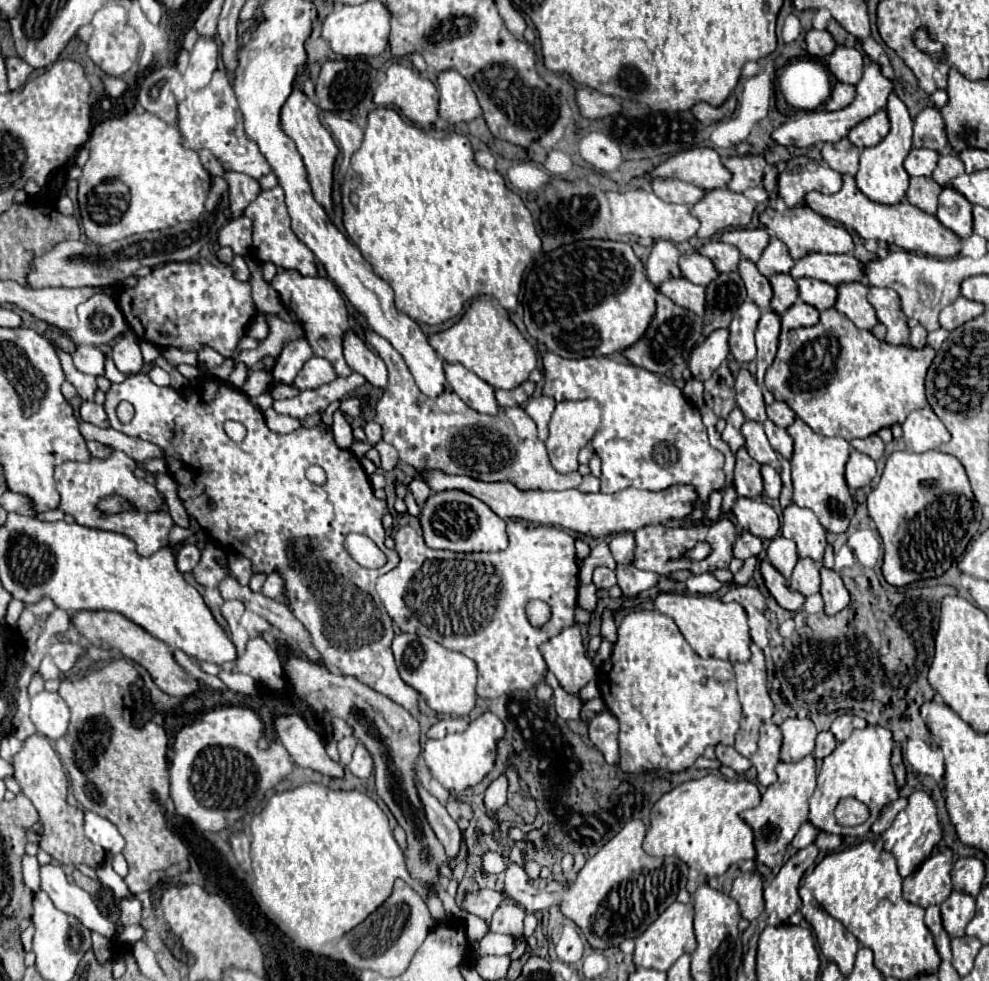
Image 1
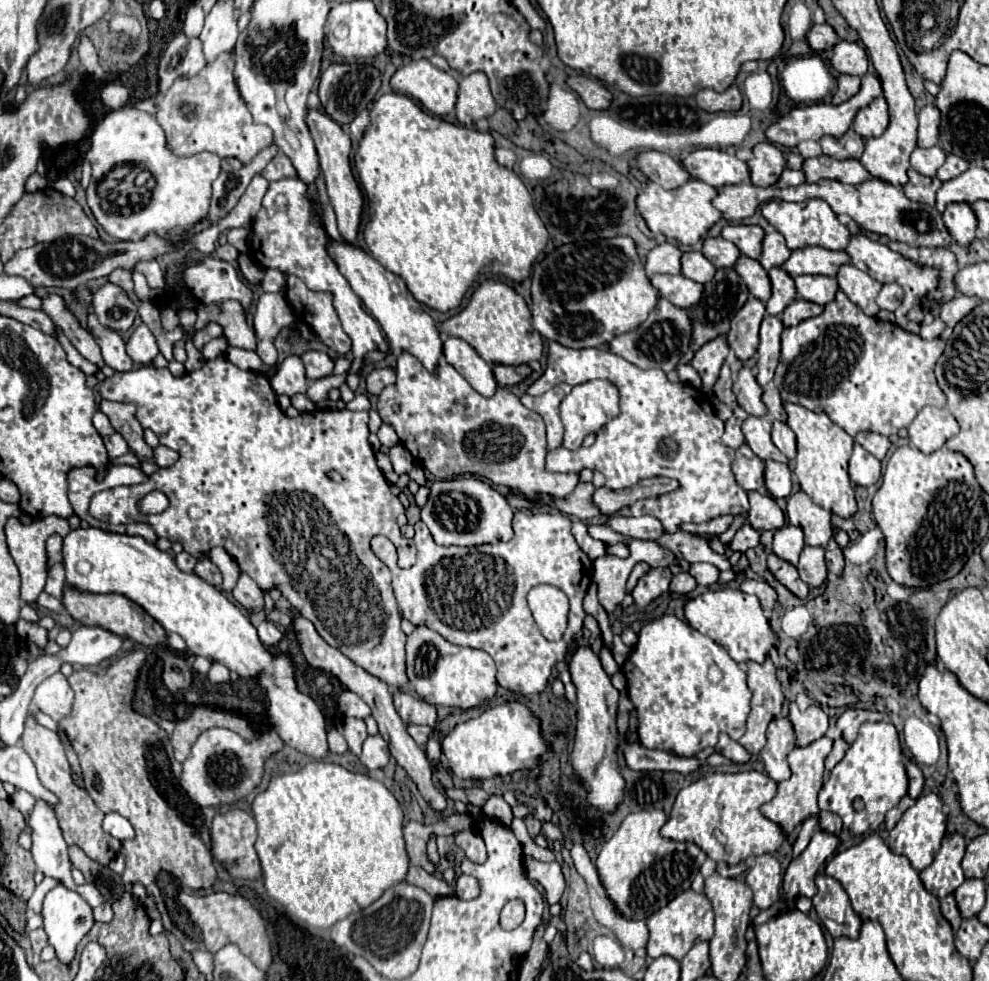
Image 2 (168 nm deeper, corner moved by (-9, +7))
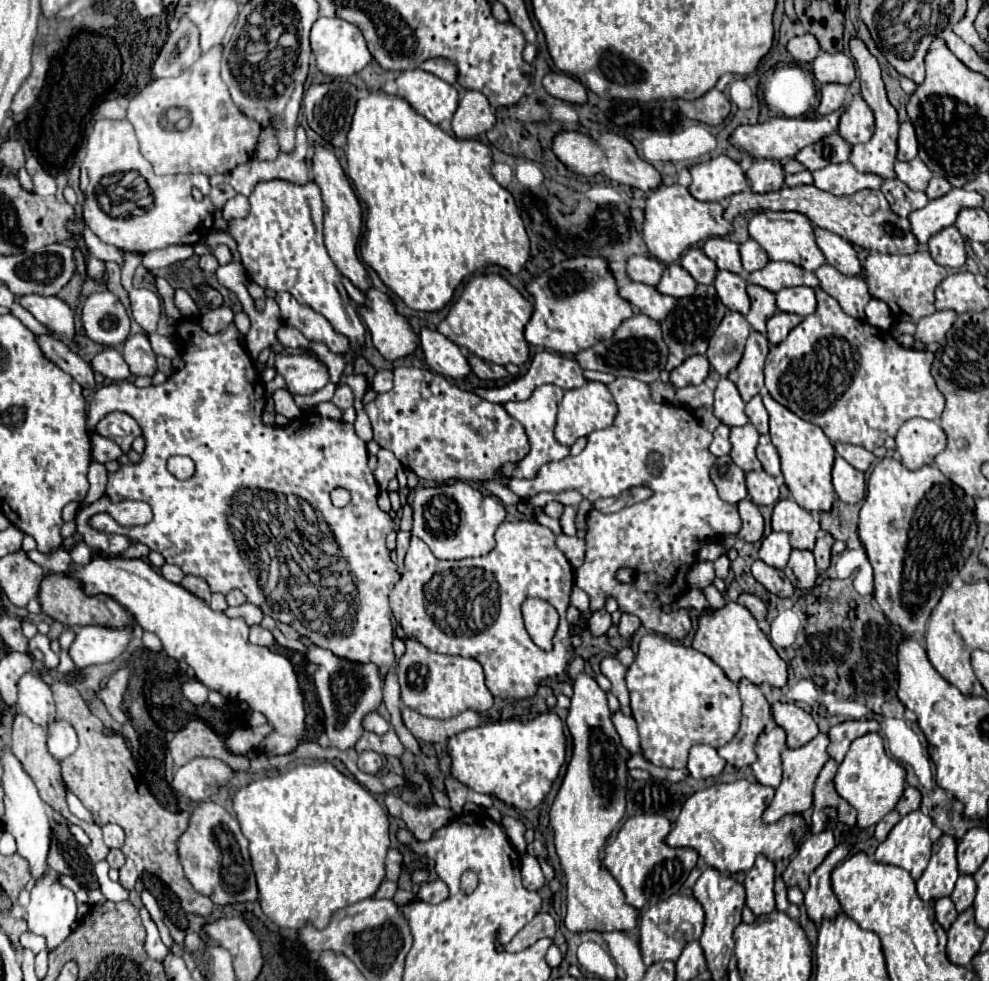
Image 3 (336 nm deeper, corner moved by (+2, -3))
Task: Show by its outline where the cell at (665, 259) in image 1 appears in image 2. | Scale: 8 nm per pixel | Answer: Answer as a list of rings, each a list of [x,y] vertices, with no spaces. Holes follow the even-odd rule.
[[[662,242],[658,246],[654,246],[648,256],[646,256],[646,264],[644,270],[648,276],[664,272],[664,274],[680,274],[680,256],[682,252],[670,244],[670,242]]]

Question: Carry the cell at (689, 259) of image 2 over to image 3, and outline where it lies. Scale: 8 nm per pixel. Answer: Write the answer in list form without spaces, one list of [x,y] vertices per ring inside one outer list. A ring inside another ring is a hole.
[[[669,264],[665,268],[665,274],[661,278],[661,282],[657,284],[657,290],[661,290],[661,294],[669,294],[675,298],[683,298],[693,294],[693,290],[697,288],[697,282],[693,280],[693,276],[681,266],[681,264]]]

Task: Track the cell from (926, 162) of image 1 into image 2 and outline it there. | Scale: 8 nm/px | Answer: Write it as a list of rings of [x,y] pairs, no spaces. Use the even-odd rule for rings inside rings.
[[[938,146],[916,148],[910,156],[910,166],[924,176],[936,176],[936,170],[944,164],[944,160],[946,160],[946,154]]]

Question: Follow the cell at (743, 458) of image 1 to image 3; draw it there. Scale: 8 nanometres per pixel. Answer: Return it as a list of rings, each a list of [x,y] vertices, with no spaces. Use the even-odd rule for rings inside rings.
[[[729,456],[717,458],[711,468],[711,480],[717,486],[719,498],[729,504],[737,504],[747,496],[745,472]]]

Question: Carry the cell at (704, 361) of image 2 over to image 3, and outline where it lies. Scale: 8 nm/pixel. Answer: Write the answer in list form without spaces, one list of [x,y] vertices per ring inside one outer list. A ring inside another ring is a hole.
[[[693,356],[671,372],[671,384],[677,388],[701,384],[707,378],[707,374],[709,374],[709,360],[705,356]]]

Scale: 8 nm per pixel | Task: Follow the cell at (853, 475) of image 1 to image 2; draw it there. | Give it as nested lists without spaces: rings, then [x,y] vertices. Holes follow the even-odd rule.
[[[854,444],[848,474],[856,486],[872,486],[880,478],[880,460],[866,452],[860,444]]]

